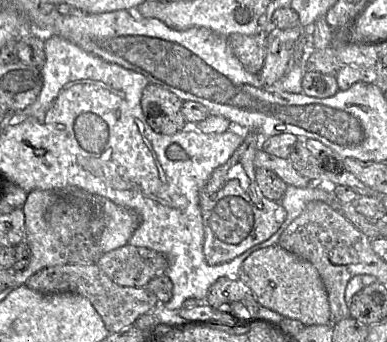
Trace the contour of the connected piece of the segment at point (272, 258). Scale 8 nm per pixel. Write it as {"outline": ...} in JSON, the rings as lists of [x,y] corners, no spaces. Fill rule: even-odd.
{"outline":[[[279,245],[256,250],[249,255],[239,268],[238,279],[252,291],[262,307],[296,319],[305,326],[330,323],[328,297],[317,269]]]}

